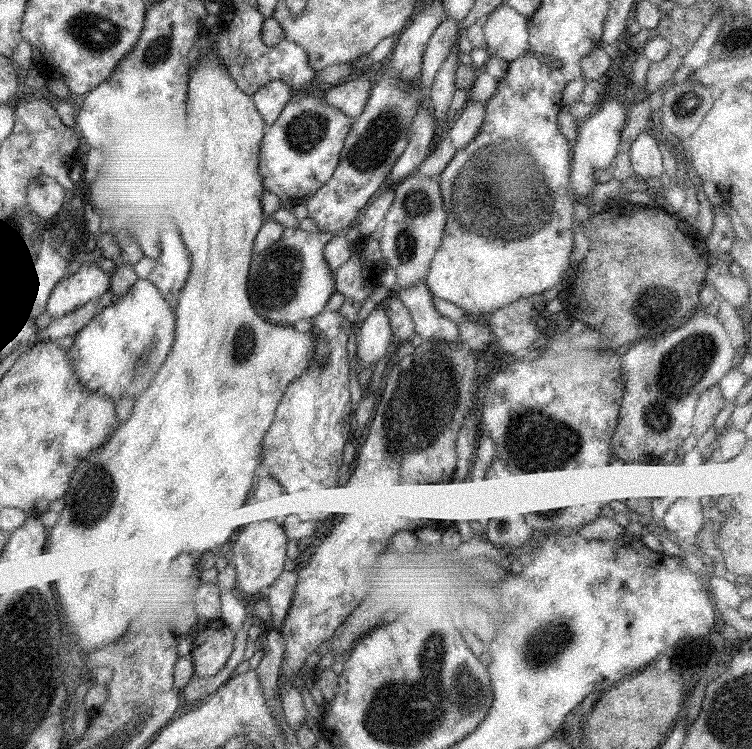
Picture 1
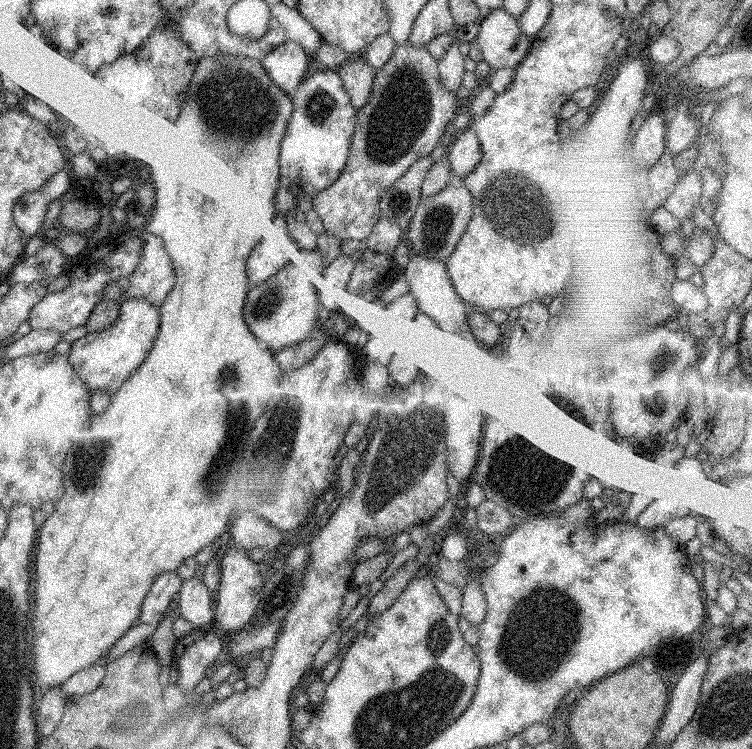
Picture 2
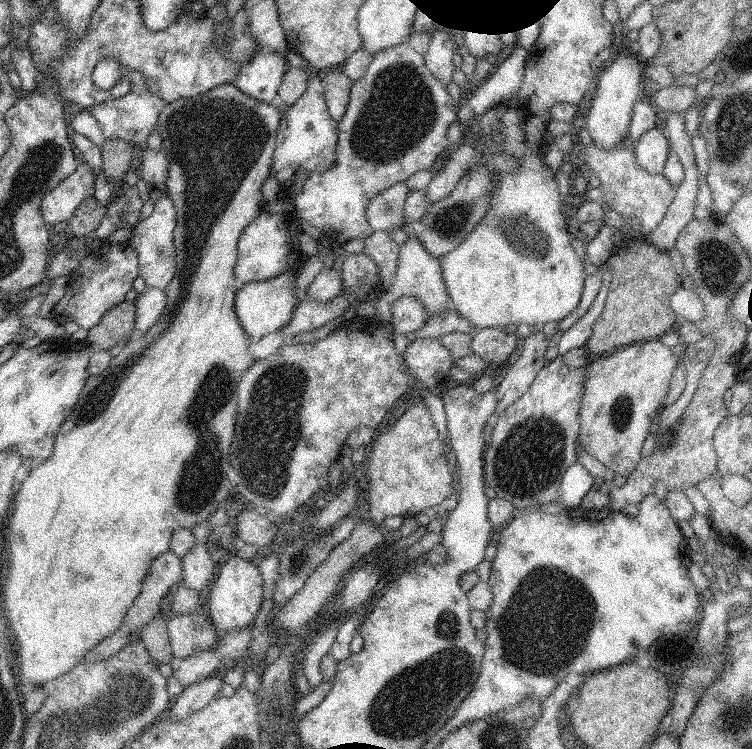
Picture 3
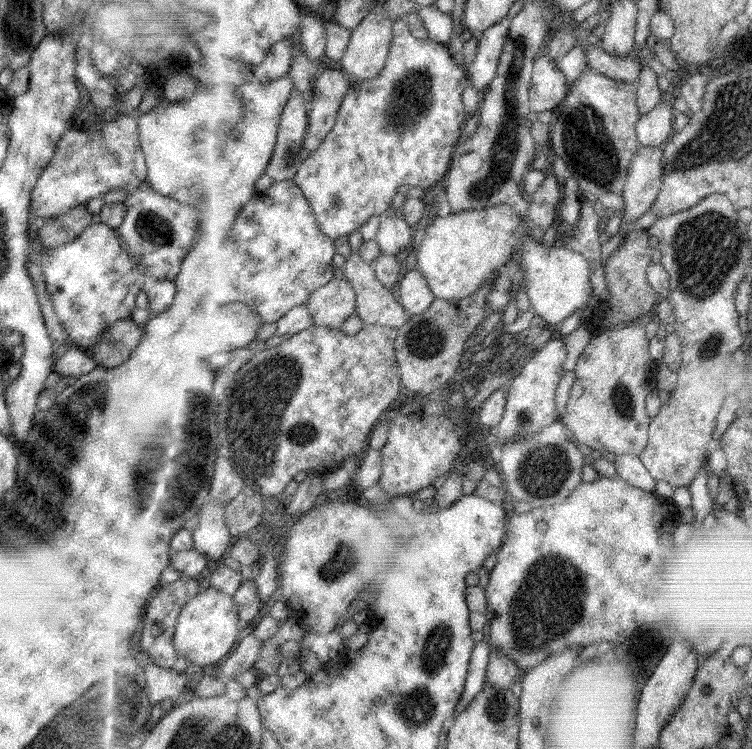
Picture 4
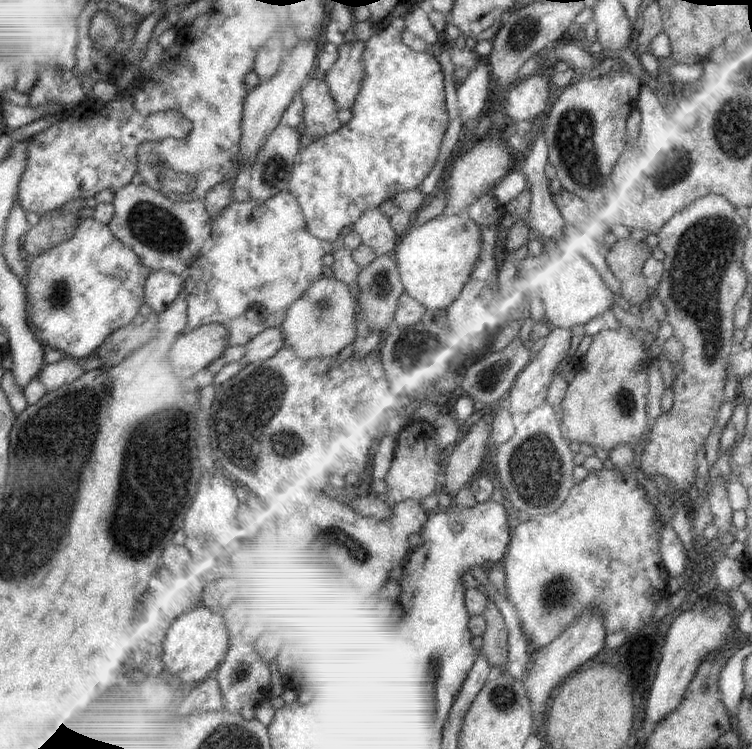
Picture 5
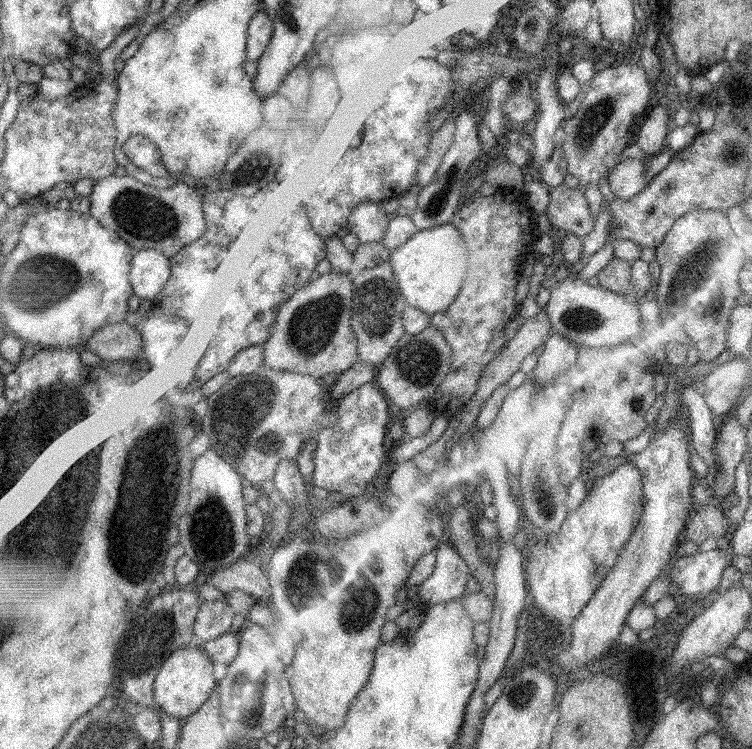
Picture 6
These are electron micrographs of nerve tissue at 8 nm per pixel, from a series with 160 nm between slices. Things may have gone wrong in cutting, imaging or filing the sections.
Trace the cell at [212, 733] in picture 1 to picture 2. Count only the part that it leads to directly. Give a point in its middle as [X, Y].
[403, 481]

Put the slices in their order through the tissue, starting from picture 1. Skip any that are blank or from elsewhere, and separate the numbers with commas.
1, 2, 3, 4, 5, 6

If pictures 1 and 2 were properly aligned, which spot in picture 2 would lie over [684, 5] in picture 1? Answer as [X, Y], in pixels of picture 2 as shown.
[701, 1]

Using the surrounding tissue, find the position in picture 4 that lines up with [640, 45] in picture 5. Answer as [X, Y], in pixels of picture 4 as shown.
[646, 33]

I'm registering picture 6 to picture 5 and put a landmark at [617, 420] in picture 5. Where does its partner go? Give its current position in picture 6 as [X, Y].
[626, 427]

